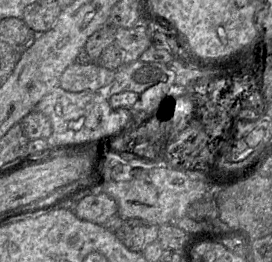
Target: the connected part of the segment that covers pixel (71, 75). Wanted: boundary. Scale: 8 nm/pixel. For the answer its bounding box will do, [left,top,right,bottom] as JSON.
[59,62,116,92]

